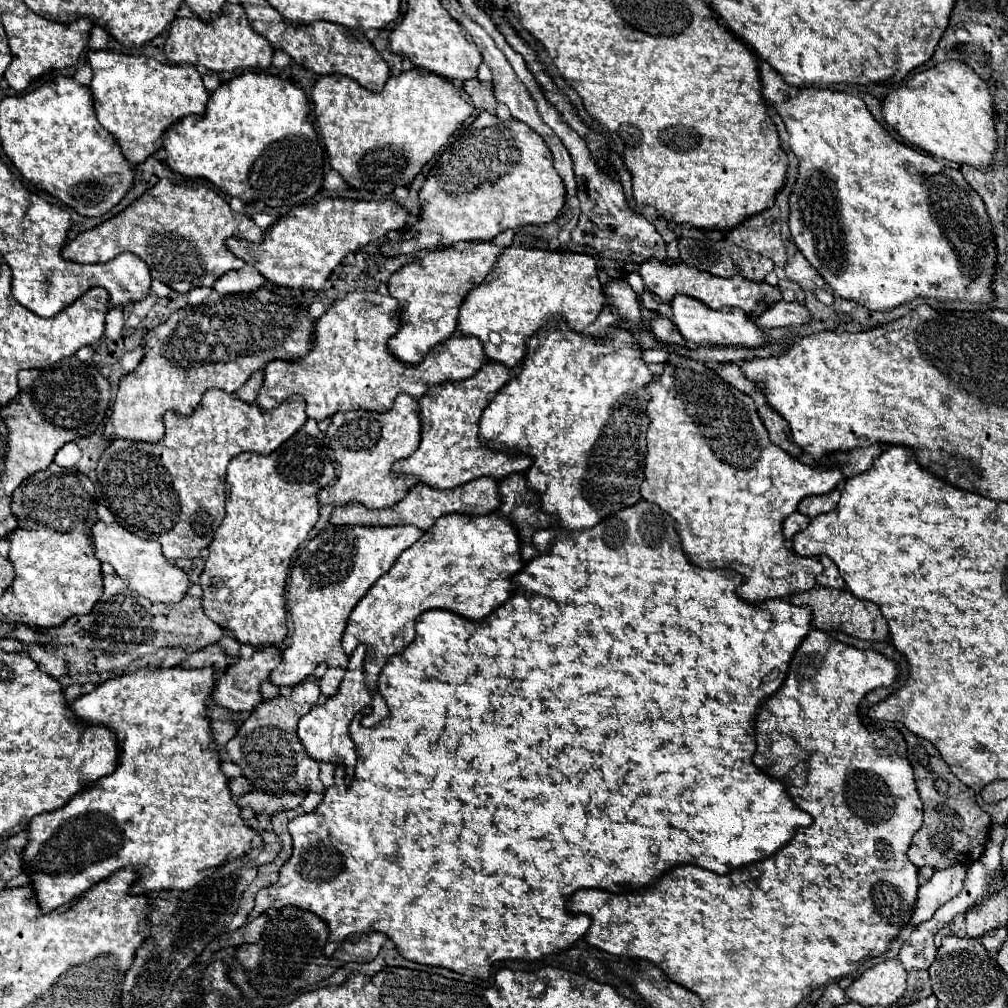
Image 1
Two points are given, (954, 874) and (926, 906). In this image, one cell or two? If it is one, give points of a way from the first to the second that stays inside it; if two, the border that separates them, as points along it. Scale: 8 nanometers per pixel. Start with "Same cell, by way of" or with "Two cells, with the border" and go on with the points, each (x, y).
Same cell, by way of (948, 875)

